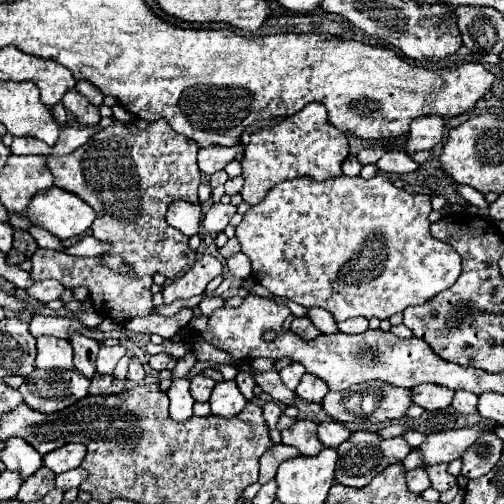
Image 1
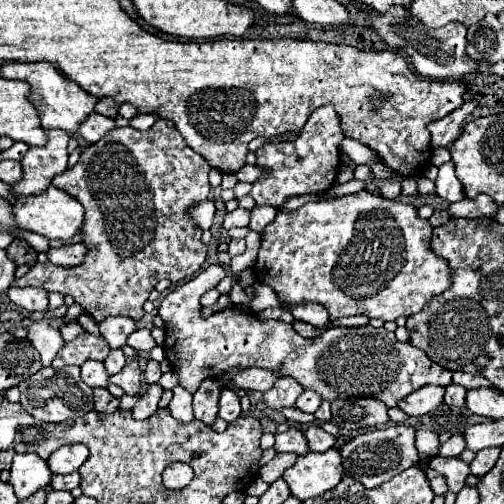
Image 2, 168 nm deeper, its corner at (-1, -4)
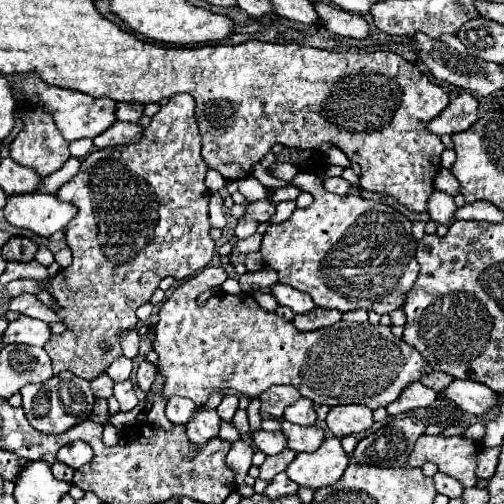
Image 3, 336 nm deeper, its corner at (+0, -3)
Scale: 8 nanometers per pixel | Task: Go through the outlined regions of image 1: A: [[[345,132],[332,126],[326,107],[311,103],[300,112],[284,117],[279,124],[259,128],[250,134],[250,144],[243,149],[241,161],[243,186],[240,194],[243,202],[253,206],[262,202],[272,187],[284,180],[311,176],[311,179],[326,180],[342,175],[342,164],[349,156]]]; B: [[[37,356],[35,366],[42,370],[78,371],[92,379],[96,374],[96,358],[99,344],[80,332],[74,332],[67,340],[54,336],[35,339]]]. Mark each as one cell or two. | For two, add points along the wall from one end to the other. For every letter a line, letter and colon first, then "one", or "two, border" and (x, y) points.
A: one
B: two, border (68, 340), (72, 349), (72, 359), (76, 370)

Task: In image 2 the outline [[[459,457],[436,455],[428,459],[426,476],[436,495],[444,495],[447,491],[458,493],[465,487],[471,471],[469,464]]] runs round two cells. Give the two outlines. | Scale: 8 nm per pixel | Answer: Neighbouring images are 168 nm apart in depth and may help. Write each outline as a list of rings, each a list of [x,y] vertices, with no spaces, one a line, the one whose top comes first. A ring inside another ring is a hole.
[[[434,456],[428,459],[428,466],[446,479],[449,491],[458,493],[465,487],[467,477],[471,475],[470,466],[460,456]]]
[[[431,467],[426,470],[426,476],[428,478],[428,483],[430,484],[431,489],[433,489],[433,493],[436,495],[444,495],[447,491],[449,491],[445,477],[441,476],[441,474],[437,474],[437,472],[431,469]]]

